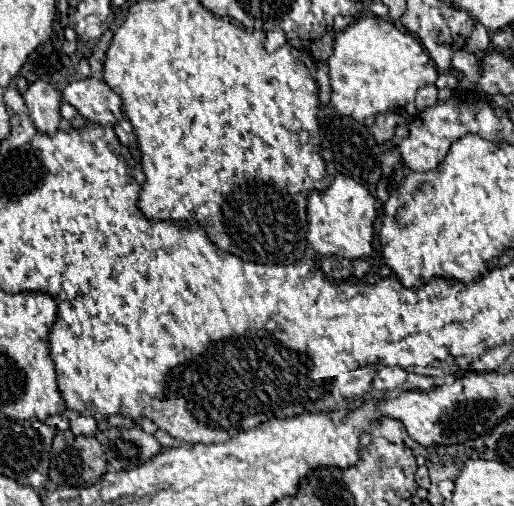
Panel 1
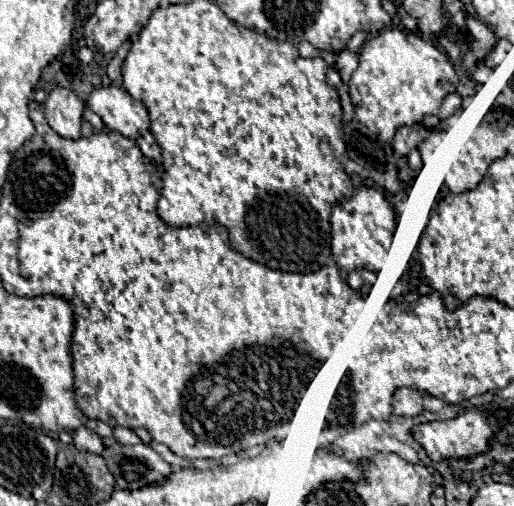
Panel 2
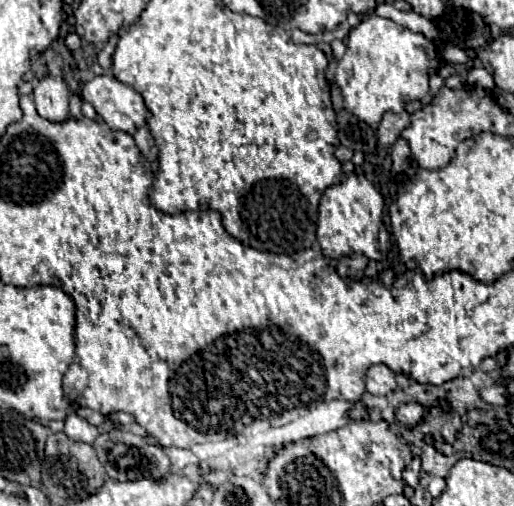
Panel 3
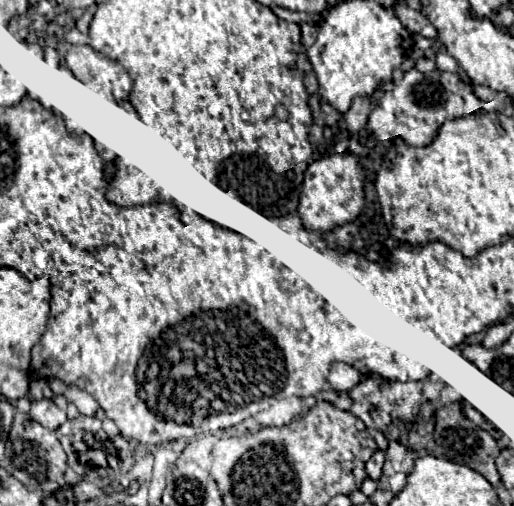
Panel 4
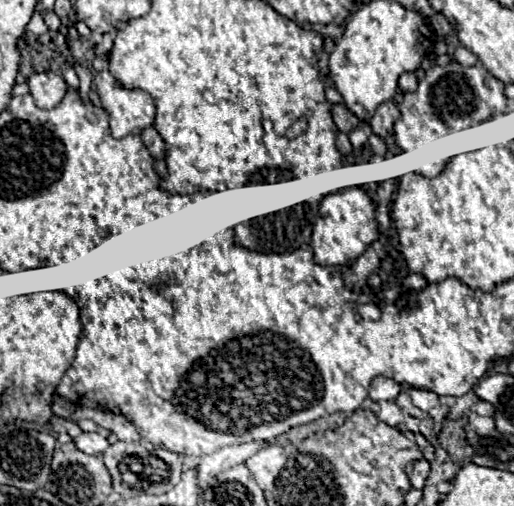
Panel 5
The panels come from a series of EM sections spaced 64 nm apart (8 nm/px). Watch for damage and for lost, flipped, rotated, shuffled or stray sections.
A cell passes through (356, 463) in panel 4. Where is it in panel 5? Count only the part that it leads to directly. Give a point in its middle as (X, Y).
(343, 479)

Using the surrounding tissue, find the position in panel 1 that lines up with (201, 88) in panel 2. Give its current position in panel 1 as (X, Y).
(181, 78)

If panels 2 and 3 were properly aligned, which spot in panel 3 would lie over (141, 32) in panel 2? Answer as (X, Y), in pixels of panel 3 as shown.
(133, 22)

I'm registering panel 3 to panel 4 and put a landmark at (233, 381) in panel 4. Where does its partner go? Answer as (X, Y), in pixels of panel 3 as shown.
(270, 390)

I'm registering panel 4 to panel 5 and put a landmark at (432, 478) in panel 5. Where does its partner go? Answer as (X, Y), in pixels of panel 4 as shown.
(391, 468)

